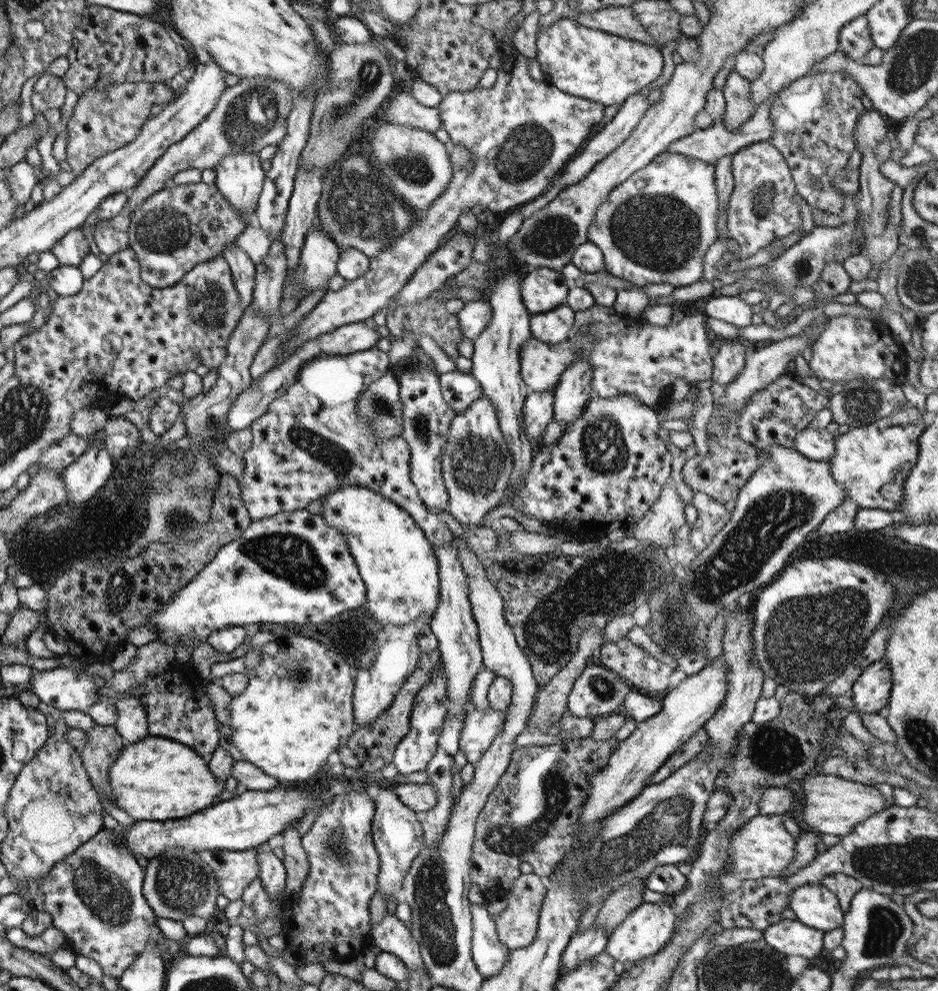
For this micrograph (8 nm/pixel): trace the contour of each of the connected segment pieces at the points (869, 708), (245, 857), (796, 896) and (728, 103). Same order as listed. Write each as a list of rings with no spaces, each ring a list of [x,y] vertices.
[[[881,658],[866,666],[861,675],[850,686],[853,704],[859,712],[865,712],[865,714],[874,712],[877,714],[880,708],[886,706],[891,686],[891,672],[889,671],[885,658]]]
[[[207,849],[198,852],[203,864],[211,868],[217,882],[217,894],[235,901],[242,899],[243,890],[258,878],[257,855],[255,849],[228,851],[227,849]]]
[[[805,884],[795,888],[787,902],[796,919],[809,928],[825,933],[843,924],[844,914],[837,898],[821,884]]]
[[[730,70],[721,89],[725,103],[721,125],[725,130],[733,131],[739,128],[754,110],[750,97],[750,81]]]

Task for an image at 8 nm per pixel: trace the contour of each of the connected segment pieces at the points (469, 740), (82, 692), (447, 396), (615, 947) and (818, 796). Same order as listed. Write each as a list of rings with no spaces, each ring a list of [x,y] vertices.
[[[490,706],[479,710],[471,708],[465,713],[459,731],[458,750],[463,752],[467,763],[475,764],[483,754],[493,737],[502,729],[507,713],[506,708],[493,710]]]
[[[71,668],[34,671],[30,680],[30,691],[37,696],[39,702],[48,704],[56,712],[85,712],[101,695],[100,688],[89,676]]]
[[[455,369],[439,373],[437,377],[441,397],[455,415],[465,411],[465,408],[482,396],[479,381],[471,373],[462,373]]]
[[[667,901],[657,904],[643,903],[628,912],[628,915],[609,933],[603,952],[619,961],[625,969],[631,968],[634,964],[641,963],[643,959],[648,959],[667,944],[673,936],[675,924],[676,916]]]
[[[811,773],[797,782],[795,791],[803,790],[805,799],[801,804],[801,816],[797,816],[801,830],[815,831],[819,834],[845,836],[853,827],[869,816],[881,812],[886,807],[885,798],[874,785],[851,782],[837,775],[819,775]]]

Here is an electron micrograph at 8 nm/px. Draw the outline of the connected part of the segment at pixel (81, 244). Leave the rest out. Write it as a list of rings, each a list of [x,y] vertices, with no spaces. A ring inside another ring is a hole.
[[[79,228],[68,230],[49,250],[58,260],[59,265],[78,267],[89,253],[87,239]]]

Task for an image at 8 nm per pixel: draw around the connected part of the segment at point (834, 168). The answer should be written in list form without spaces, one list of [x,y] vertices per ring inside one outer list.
[[[840,69],[837,72],[815,72],[799,77],[777,92],[770,106],[772,135],[770,142],[781,154],[790,170],[797,196],[810,209],[825,210],[829,215],[836,216],[843,207],[843,200],[835,194],[831,180],[844,166],[853,148],[855,139],[853,131],[857,117],[867,109],[864,92],[858,84]]]

